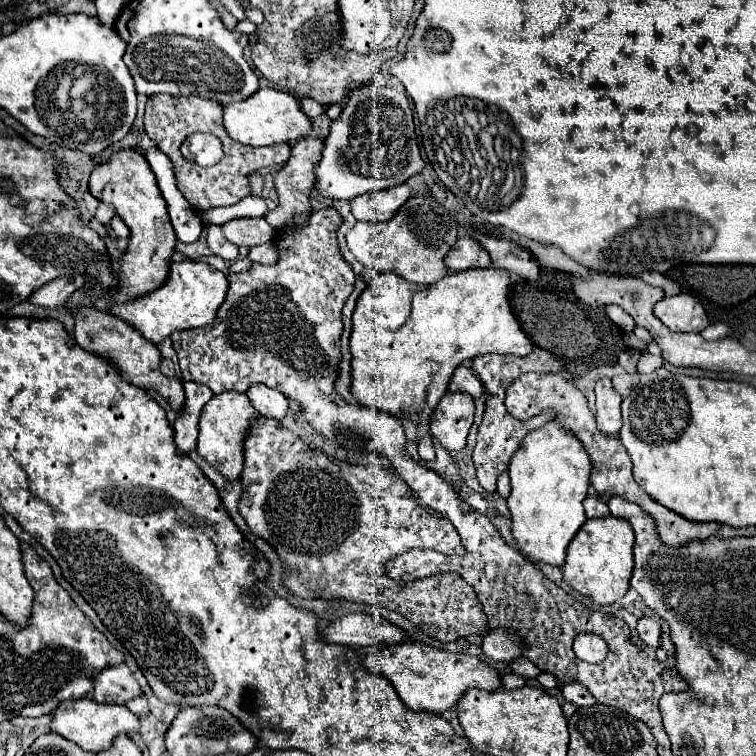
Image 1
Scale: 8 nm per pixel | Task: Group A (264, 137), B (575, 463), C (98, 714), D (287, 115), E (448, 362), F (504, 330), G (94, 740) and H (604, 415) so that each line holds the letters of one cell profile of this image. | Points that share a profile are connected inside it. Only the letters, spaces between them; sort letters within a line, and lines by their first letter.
A D
B
C G
E F
H

